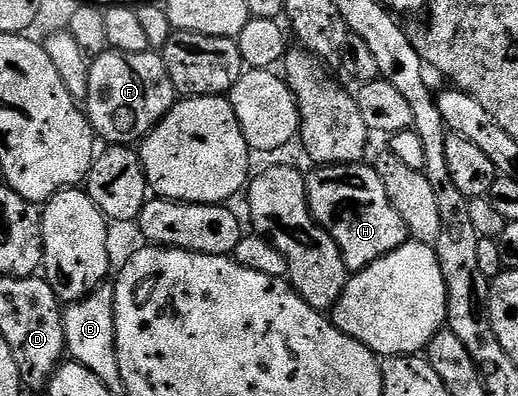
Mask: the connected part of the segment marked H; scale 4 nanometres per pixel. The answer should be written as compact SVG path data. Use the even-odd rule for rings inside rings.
M362 161L321 165L313 176L308 176L305 184L311 213L335 241L349 273L367 269L367 265L390 255L409 239L409 230L403 225L403 217L395 213L387 189L383 189L383 181L379 181L376 166L367 164Z

